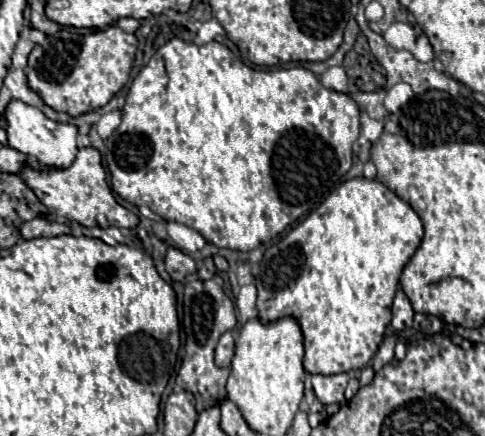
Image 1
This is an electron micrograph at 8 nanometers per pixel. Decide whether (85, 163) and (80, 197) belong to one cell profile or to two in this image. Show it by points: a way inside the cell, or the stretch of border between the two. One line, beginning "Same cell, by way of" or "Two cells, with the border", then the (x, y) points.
Same cell, by way of (73, 180)

